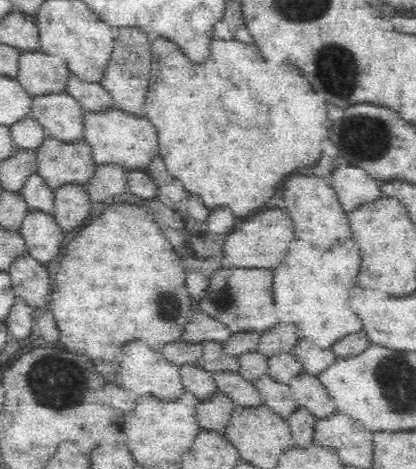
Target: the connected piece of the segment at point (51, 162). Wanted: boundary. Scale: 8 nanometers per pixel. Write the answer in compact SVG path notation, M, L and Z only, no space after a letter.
M46 136L33 153L35 172L54 190L69 183L84 183L95 170L91 149L82 138L65 143Z

